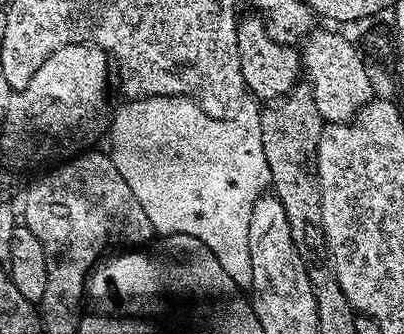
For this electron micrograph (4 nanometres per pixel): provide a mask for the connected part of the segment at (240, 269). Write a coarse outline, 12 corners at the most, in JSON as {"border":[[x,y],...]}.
{"border":[[122,104],[109,153],[159,236],[242,287],[271,185],[260,111]]}

